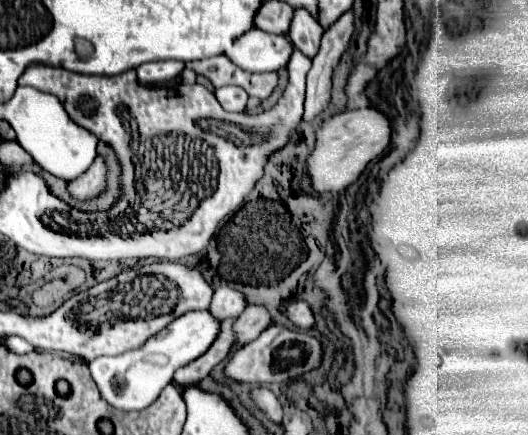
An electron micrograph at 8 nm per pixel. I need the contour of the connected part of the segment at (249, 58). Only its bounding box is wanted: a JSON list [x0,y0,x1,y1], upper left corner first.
[227,29,293,73]

